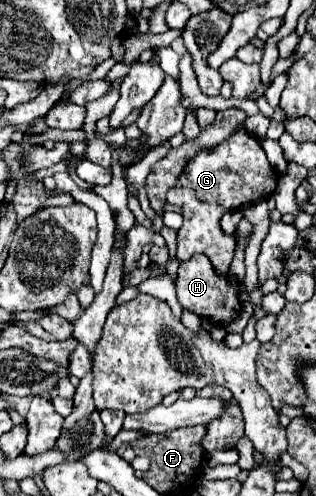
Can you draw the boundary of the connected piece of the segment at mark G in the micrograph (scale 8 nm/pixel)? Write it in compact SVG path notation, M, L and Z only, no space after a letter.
M239 128L233 136L229 136L229 140L223 140L215 148L199 152L193 160L189 160L189 166L183 168L177 184L167 192L167 202L183 208L183 226L177 232L177 258L189 260L195 254L205 254L211 258L217 274L225 276L233 258L235 236L221 230L221 216L245 202L271 196L275 188L275 172L269 166L259 140L247 134L245 128Z

